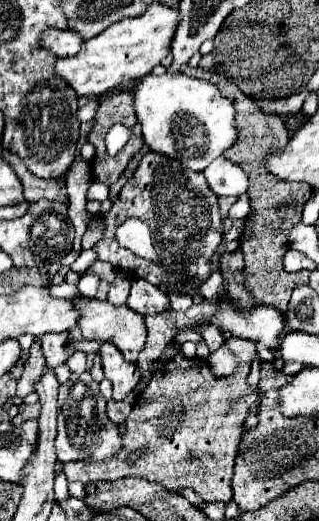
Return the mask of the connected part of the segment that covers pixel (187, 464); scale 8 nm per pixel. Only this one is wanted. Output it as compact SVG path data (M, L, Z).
M230 338L226 346L242 360L238 372L230 378L216 378L205 360L197 358L184 358L182 352L176 352L174 356L164 356L160 350L160 358L154 360L138 360L142 368L150 368L152 374L148 386L142 392L142 396L136 398L136 404L124 422L124 448L122 454L114 456L106 462L68 462L64 464L64 474L68 482L80 480L80 482L96 482L96 480L120 480L126 476L138 476L148 482L156 482L172 492L178 492L182 488L192 488L198 496L202 496L204 502L230 502L232 500L232 472L234 472L234 458L238 452L240 436L244 434L244 420L248 412L258 404L260 392L248 392L246 378L250 370L250 360L256 356L256 348L252 340L238 340Z

